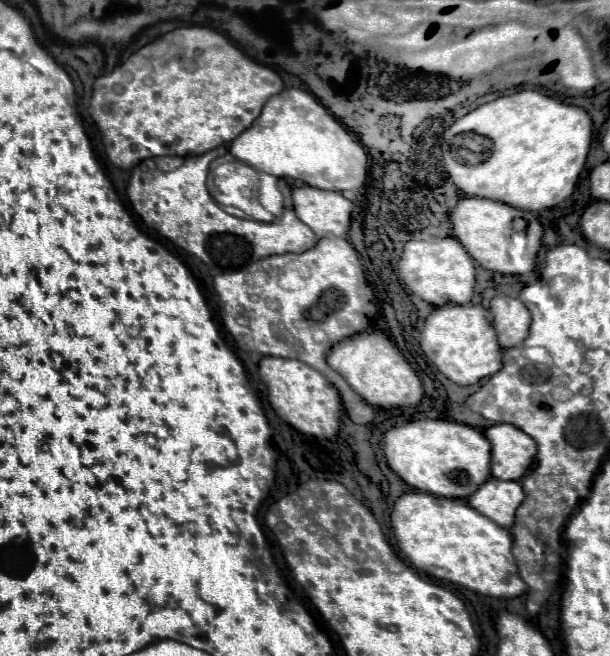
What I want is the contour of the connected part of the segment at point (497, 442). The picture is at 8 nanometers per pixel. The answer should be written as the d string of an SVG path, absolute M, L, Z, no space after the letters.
M492 425L484 435L492 445L492 477L510 481L522 479L536 455L534 439L514 425Z

